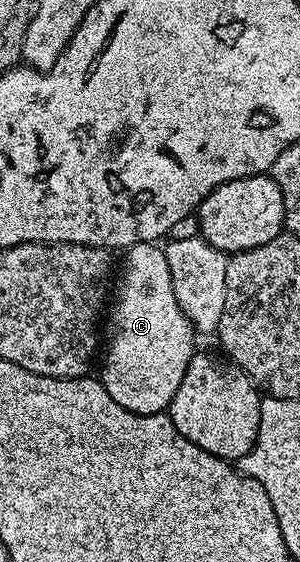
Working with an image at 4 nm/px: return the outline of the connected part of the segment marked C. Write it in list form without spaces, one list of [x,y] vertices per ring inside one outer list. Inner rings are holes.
[[[156,242],[152,243],[136,243],[133,247],[128,248],[124,252],[125,264],[121,267],[121,284],[117,287],[117,304],[112,307],[107,315],[107,323],[109,319],[109,344],[104,344],[103,355],[105,351],[105,364],[101,367],[101,376],[99,382],[107,394],[109,399],[115,401],[118,407],[127,409],[133,415],[160,415],[168,412],[172,399],[175,393],[179,390],[179,385],[183,382],[184,373],[187,371],[187,365],[190,364],[195,352],[195,345],[193,345],[193,335],[195,336],[195,328],[189,319],[183,313],[183,309],[179,309],[179,305],[175,301],[175,289],[171,285],[171,269],[167,269],[167,257],[164,250],[158,246]]]

